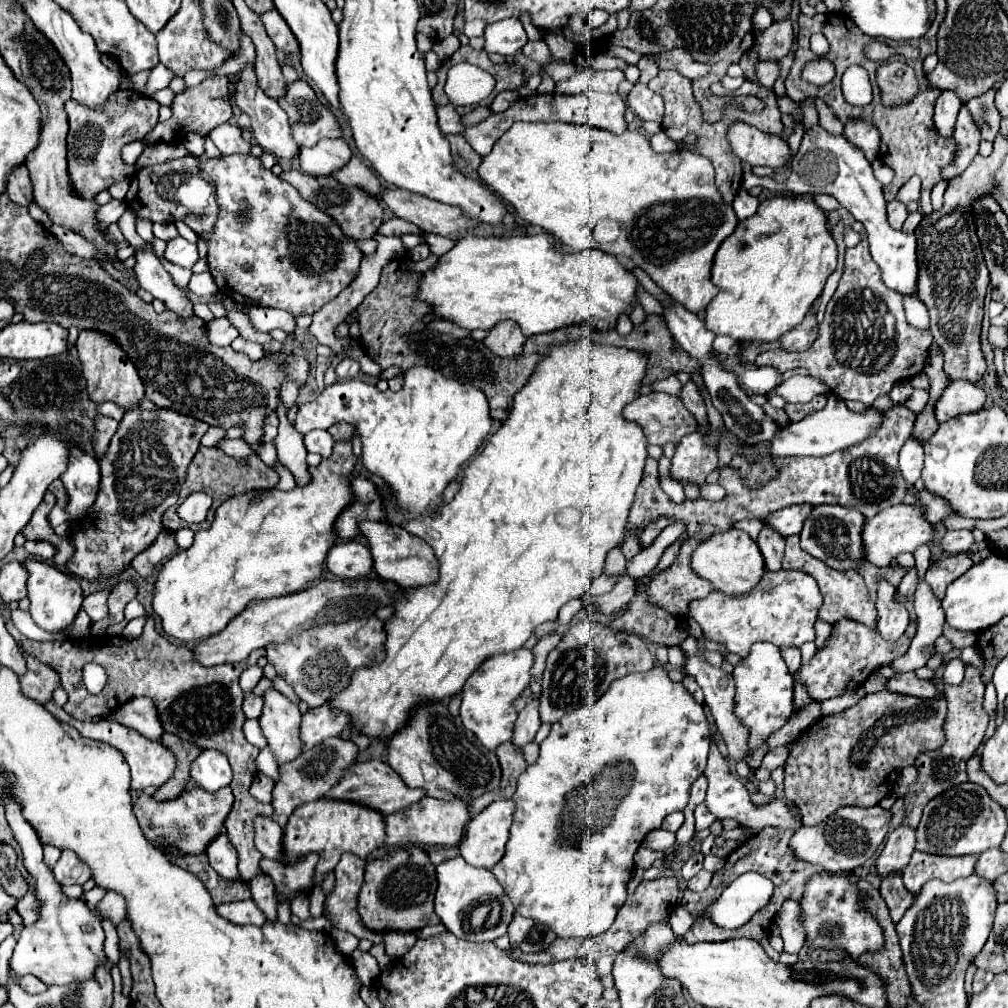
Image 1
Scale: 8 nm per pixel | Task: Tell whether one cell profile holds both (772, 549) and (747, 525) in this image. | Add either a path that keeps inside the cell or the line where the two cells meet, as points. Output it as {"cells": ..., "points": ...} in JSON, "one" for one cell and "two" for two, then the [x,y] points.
{"cells":"two","points":[[756,539],[756,537],[758,537],[758,535],[760,534],[760,529],[762,527],[763,522]]}

